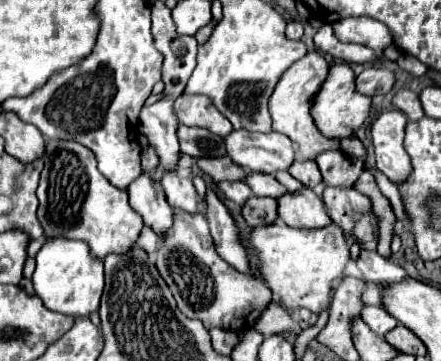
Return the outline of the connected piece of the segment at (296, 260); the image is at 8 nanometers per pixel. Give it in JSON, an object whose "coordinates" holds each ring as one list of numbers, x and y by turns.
{"coordinates":[[278,223,264,225,264,227,256,227,250,231,248,243,256,251,258,273,266,279,268,289,276,295,276,301,284,311,294,311,294,309,304,307,308,311,320,313,322,309,326,309,330,303,332,283,334,283,334,279,338,279,342,275,344,265,350,261,350,245,344,239,342,229,336,225,326,225,320,229,292,229,284,223,282,223,282,227]]}

